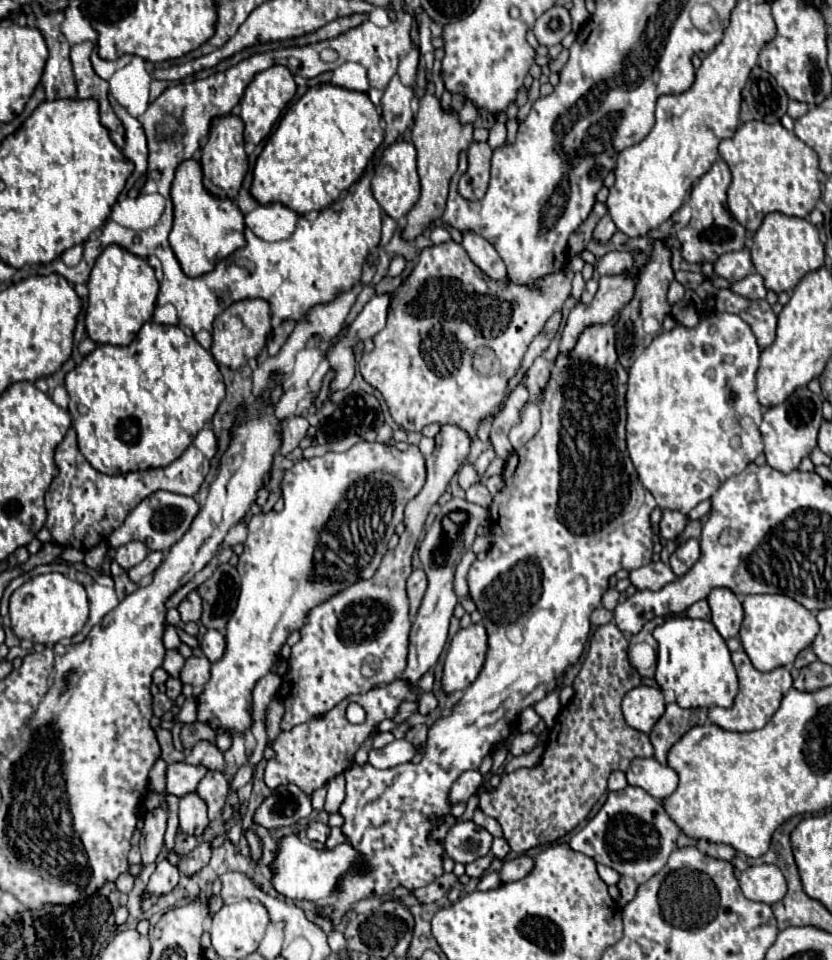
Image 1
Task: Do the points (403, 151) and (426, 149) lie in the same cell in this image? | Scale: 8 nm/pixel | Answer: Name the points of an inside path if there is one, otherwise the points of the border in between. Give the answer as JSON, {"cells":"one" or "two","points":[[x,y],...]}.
{"cells":"two","points":[[404,220],[420,196],[420,178],[416,163],[417,149],[410,140]]}

